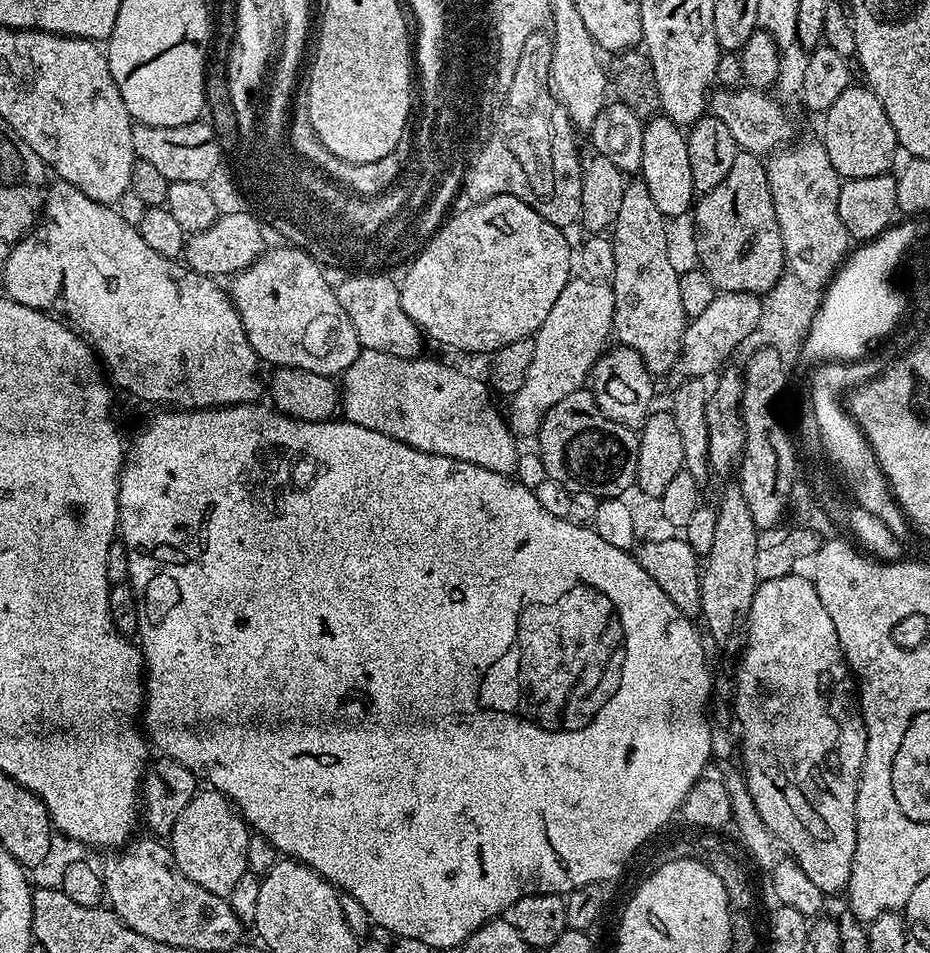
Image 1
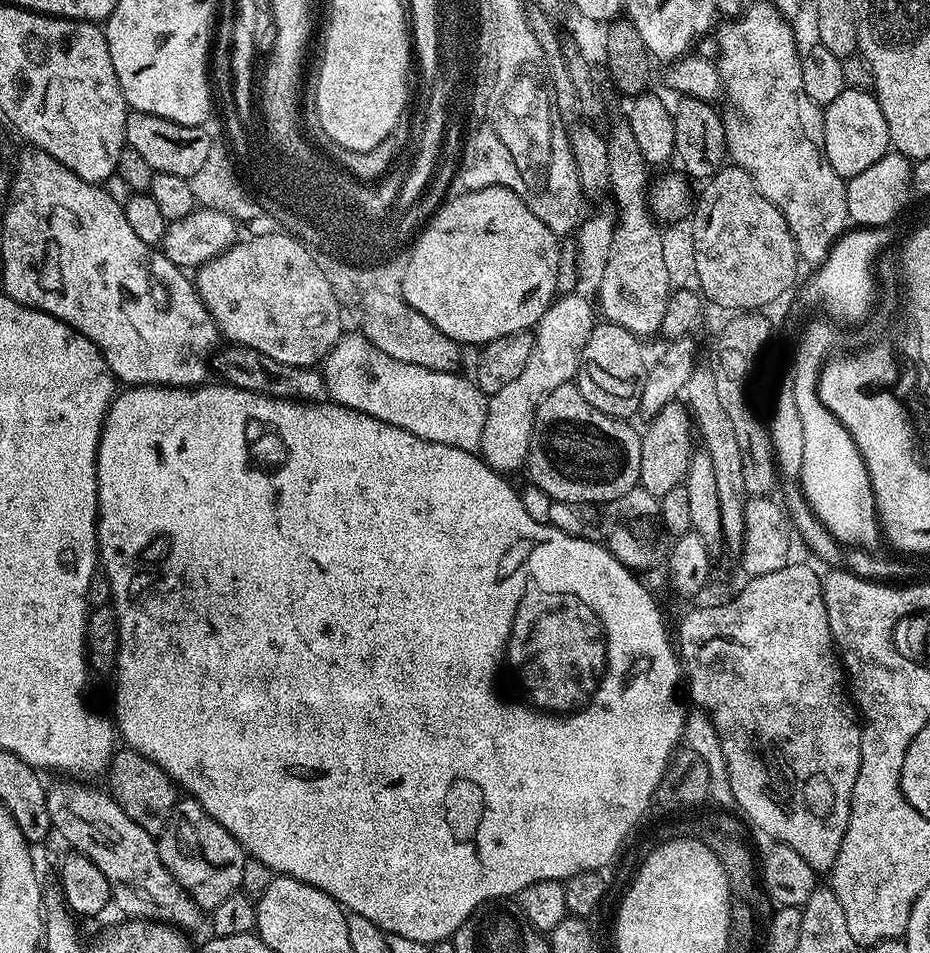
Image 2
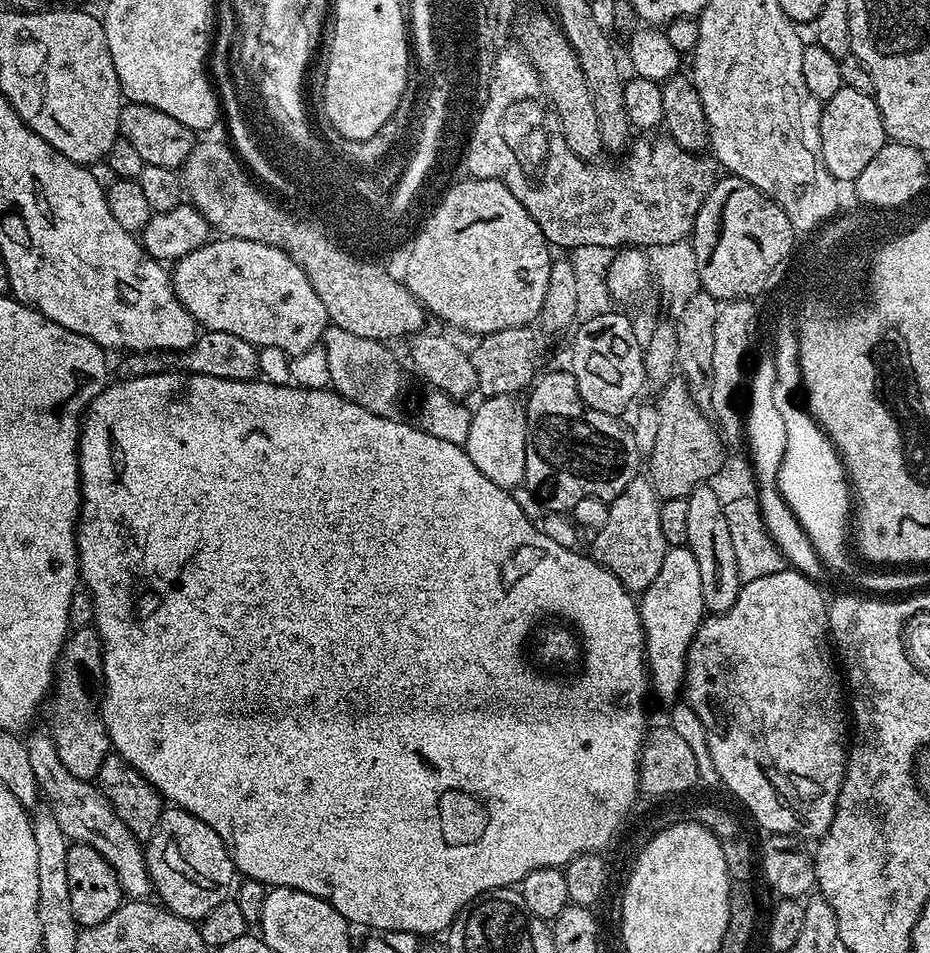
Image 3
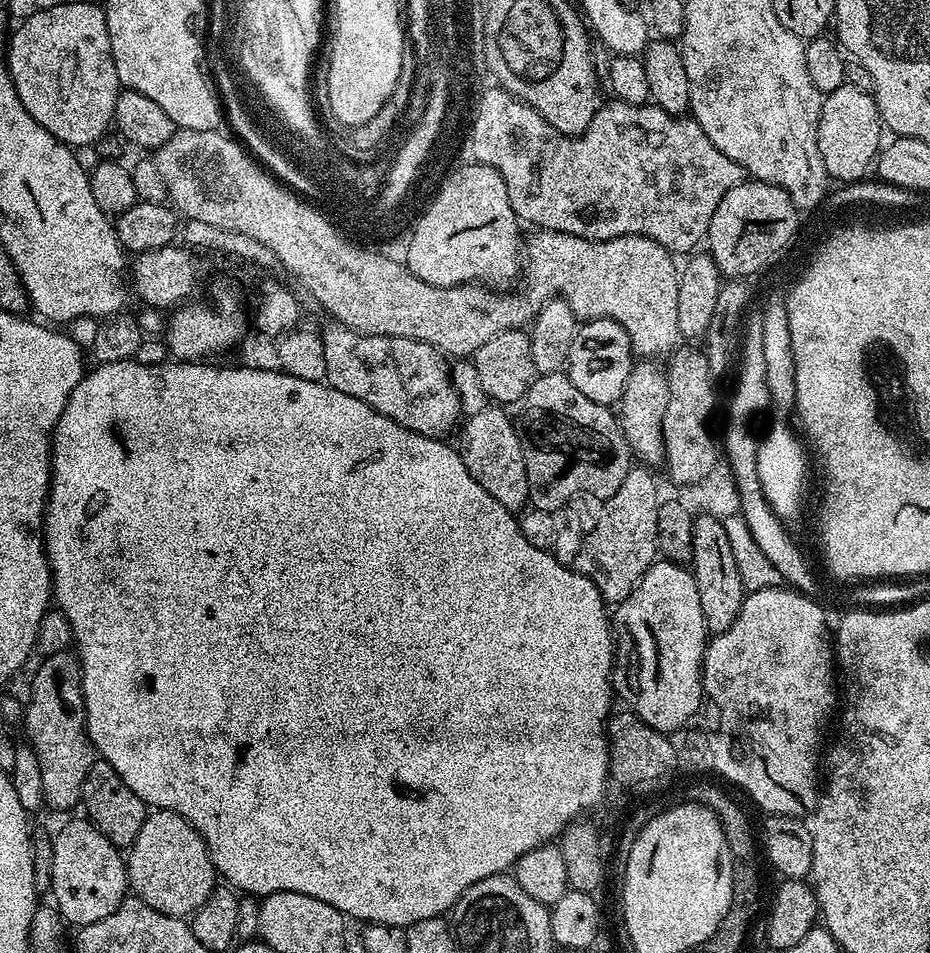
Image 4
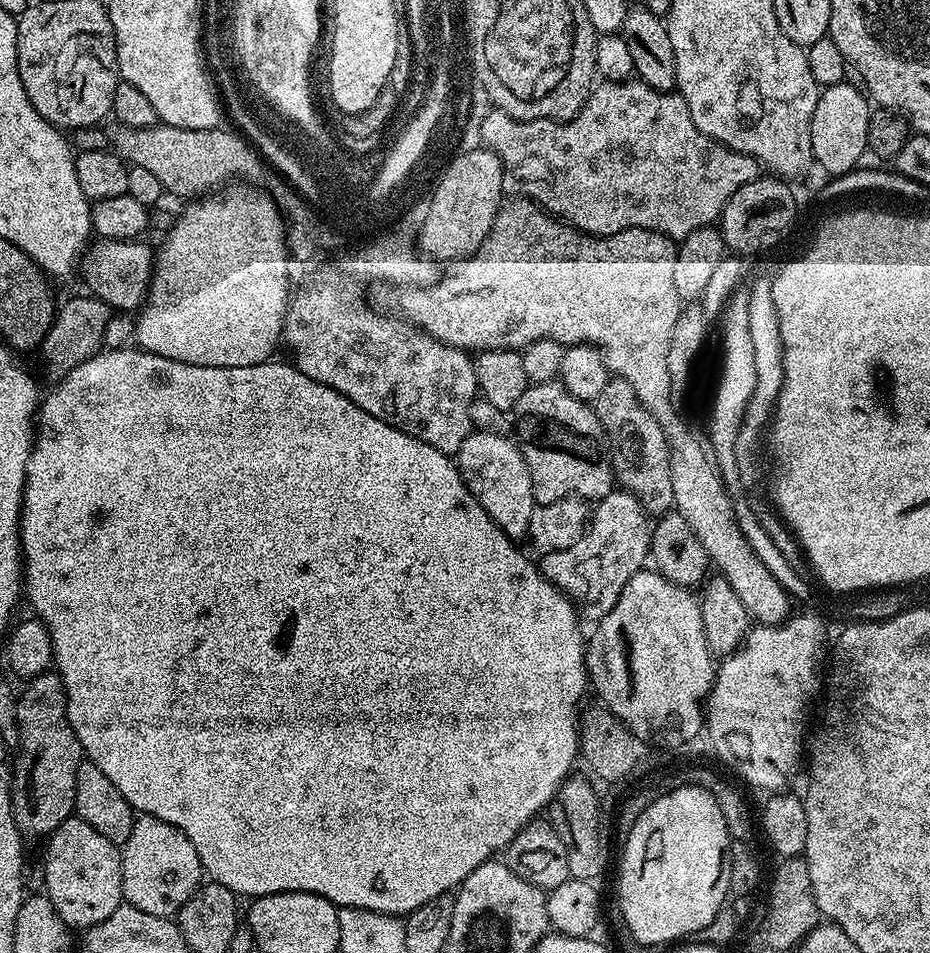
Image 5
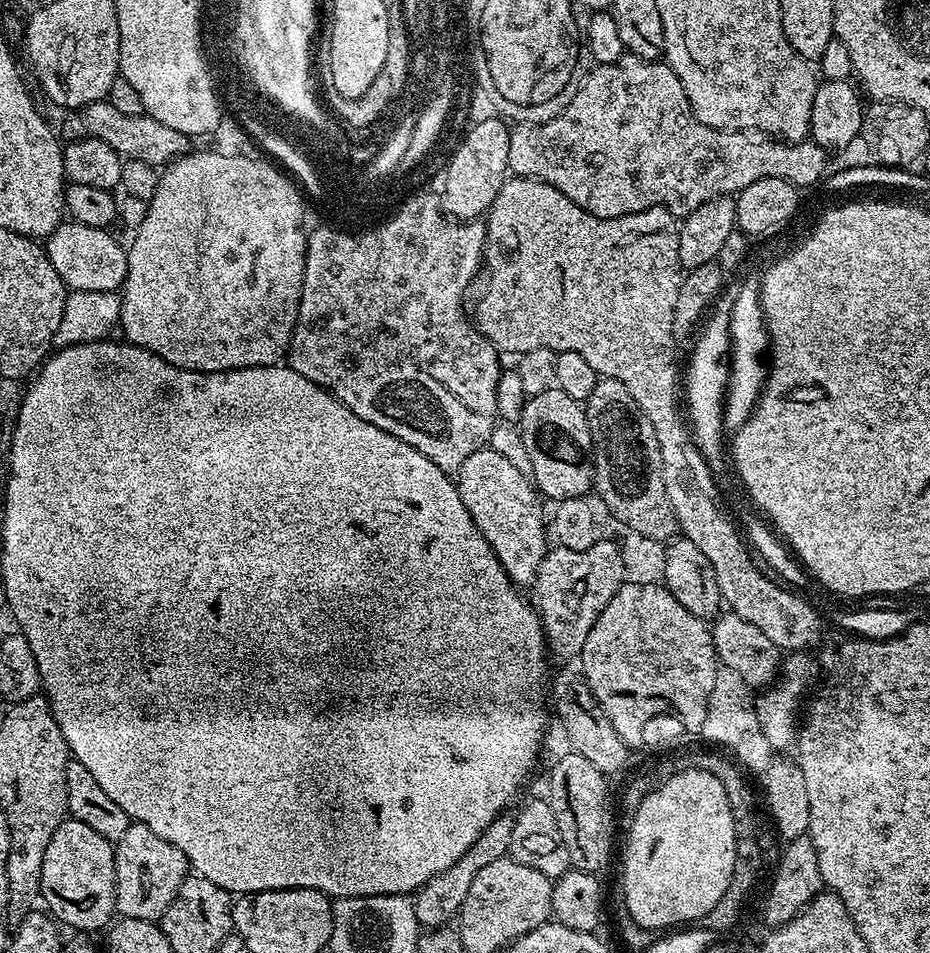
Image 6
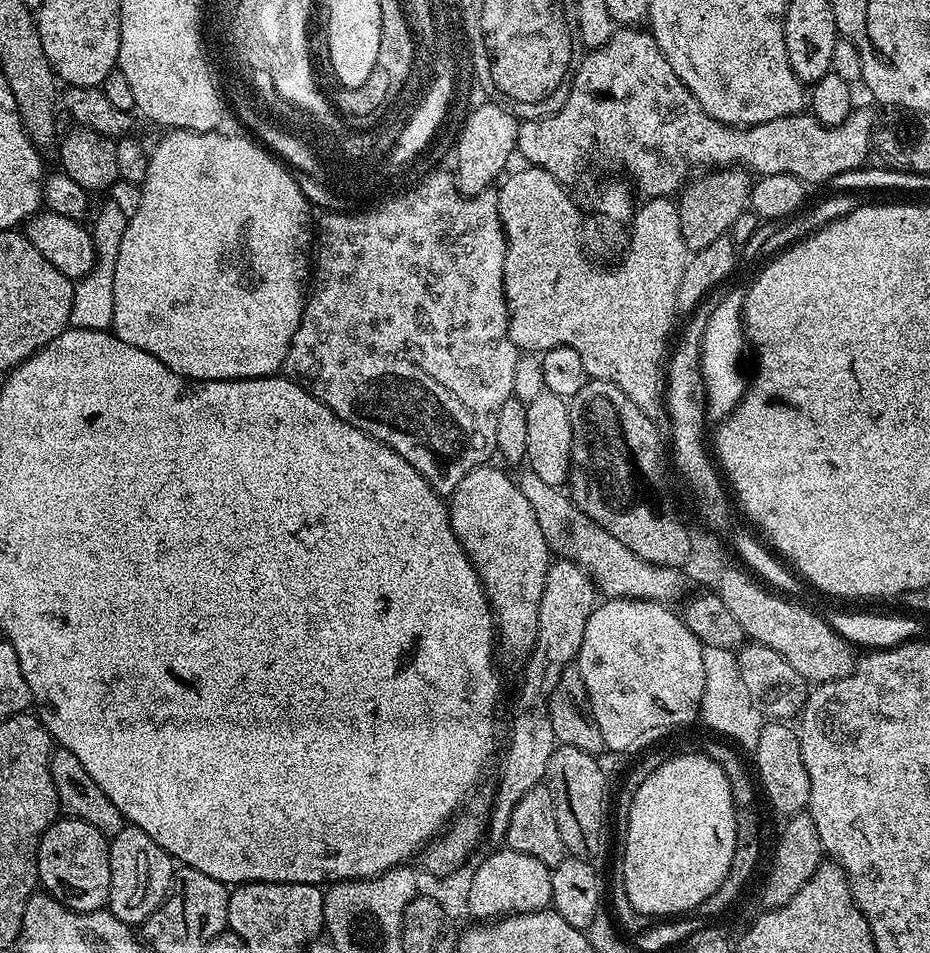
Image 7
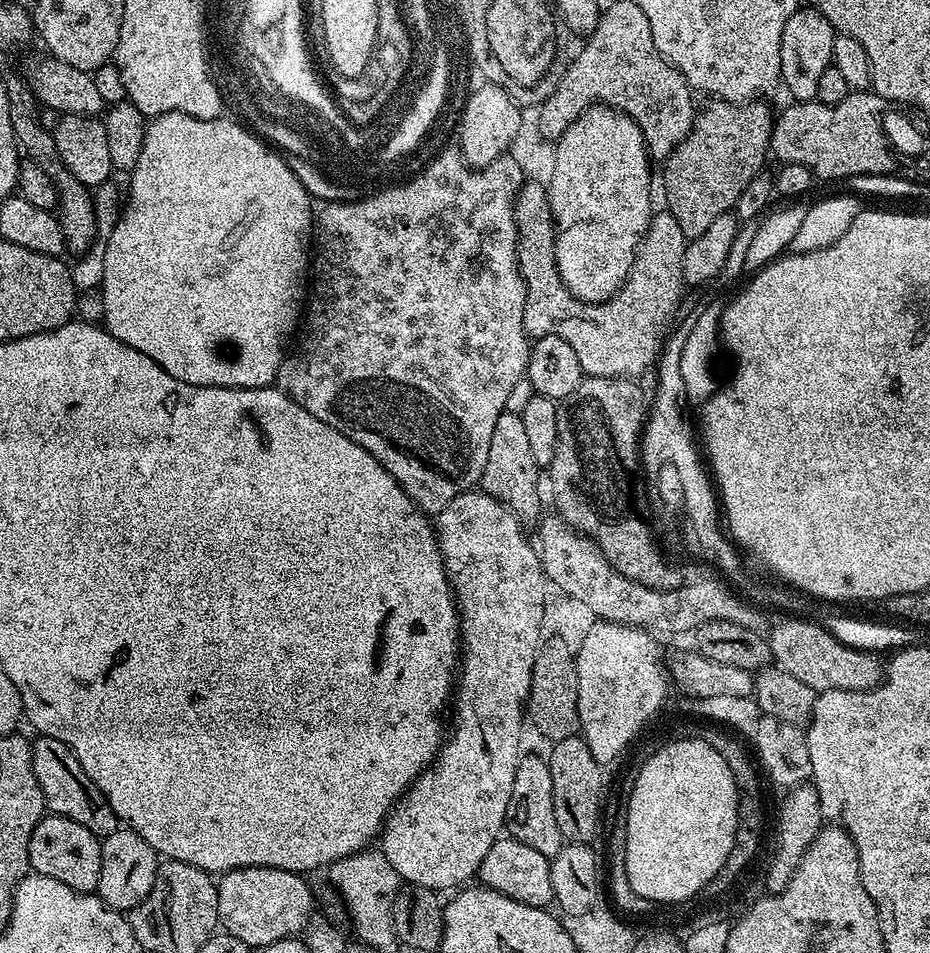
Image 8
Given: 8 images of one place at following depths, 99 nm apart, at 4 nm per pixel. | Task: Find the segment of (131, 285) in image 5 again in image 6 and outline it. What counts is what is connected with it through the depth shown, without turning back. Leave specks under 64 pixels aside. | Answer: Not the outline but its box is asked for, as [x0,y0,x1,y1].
[46,222,128,292]

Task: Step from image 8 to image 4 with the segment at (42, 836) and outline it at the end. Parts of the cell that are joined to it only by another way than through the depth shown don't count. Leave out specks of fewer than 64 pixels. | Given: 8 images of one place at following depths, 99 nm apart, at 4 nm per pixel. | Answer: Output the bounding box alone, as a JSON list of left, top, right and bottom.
[52,818,129,926]

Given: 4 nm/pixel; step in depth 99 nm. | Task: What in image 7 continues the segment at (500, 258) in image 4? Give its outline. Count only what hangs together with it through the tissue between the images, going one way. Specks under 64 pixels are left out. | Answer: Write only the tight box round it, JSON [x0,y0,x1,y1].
[454,102,520,196]

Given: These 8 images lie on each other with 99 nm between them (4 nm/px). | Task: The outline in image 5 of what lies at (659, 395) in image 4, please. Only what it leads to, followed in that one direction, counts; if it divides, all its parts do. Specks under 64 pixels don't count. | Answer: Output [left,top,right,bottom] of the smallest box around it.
[594,378,674,514]

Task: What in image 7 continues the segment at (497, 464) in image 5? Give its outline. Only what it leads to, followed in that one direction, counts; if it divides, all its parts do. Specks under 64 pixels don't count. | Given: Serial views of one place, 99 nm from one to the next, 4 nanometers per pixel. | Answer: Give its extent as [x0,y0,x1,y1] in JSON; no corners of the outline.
[446,463,550,658]

